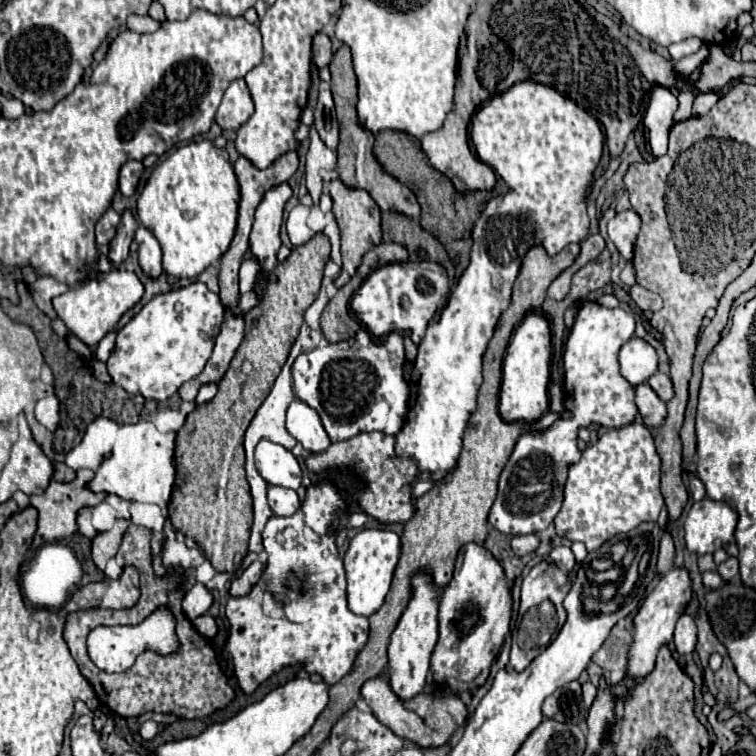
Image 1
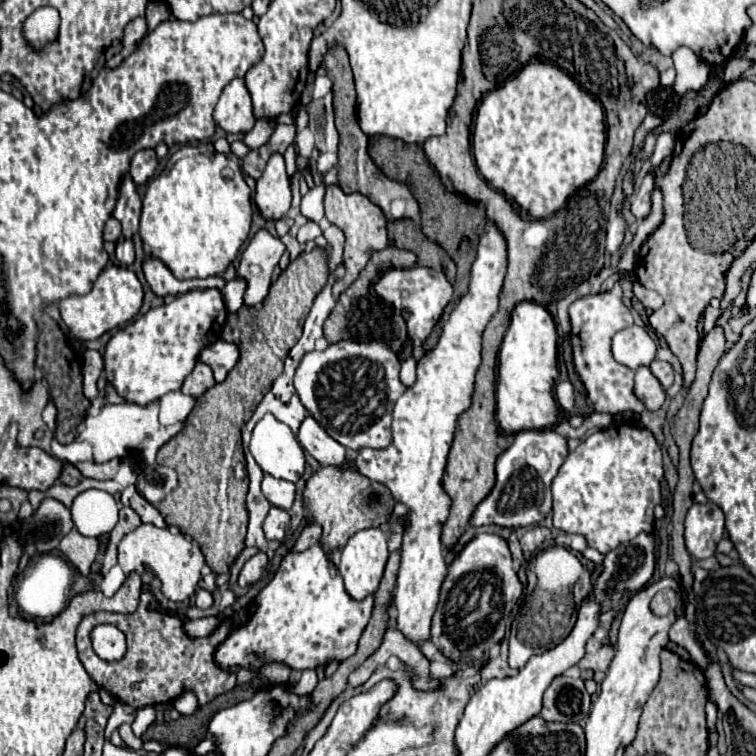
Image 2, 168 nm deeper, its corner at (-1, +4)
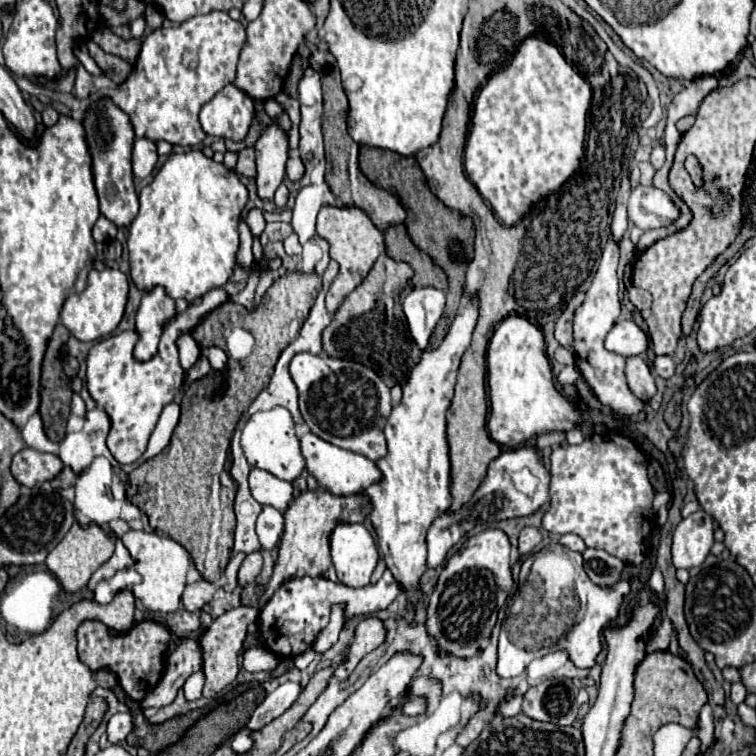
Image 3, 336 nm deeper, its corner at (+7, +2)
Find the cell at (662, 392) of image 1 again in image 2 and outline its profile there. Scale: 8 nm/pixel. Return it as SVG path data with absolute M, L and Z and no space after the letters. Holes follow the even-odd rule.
M653 361L651 363L651 371L661 381L663 389L671 387L671 383L673 383L673 367L671 367L671 363L667 363L667 361Z

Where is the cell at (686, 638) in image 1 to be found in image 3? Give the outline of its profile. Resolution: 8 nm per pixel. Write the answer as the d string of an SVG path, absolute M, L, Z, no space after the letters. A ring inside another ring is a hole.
M663 617L661 625L653 631L649 643L647 643L647 653L653 653L653 651L667 651L669 647L669 641L673 637L673 625L667 617Z

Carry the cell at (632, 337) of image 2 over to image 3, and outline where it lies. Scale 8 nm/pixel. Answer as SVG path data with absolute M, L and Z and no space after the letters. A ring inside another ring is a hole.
M617 321L605 339L605 349L625 359L647 351L647 335L633 321Z

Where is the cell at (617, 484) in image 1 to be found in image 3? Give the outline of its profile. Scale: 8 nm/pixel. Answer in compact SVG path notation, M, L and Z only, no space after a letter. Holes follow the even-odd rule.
M617 433L591 435L581 445L561 445L551 455L549 509L543 529L551 533L575 533L587 547L603 549L621 561L639 565L645 559L645 543L651 533L651 503L655 491L647 473L648 457L631 439Z

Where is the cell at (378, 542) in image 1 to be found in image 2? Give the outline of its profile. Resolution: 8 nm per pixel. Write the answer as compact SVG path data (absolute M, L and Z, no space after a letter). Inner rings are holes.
M369 527L357 531L341 549L339 573L347 593L353 599L365 599L377 591L387 559L387 535L381 529Z

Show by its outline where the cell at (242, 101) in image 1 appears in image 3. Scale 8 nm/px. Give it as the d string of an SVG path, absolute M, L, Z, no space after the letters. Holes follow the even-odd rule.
M225 85L207 105L203 105L199 119L207 135L243 141L251 127L253 113L253 99L235 85Z

